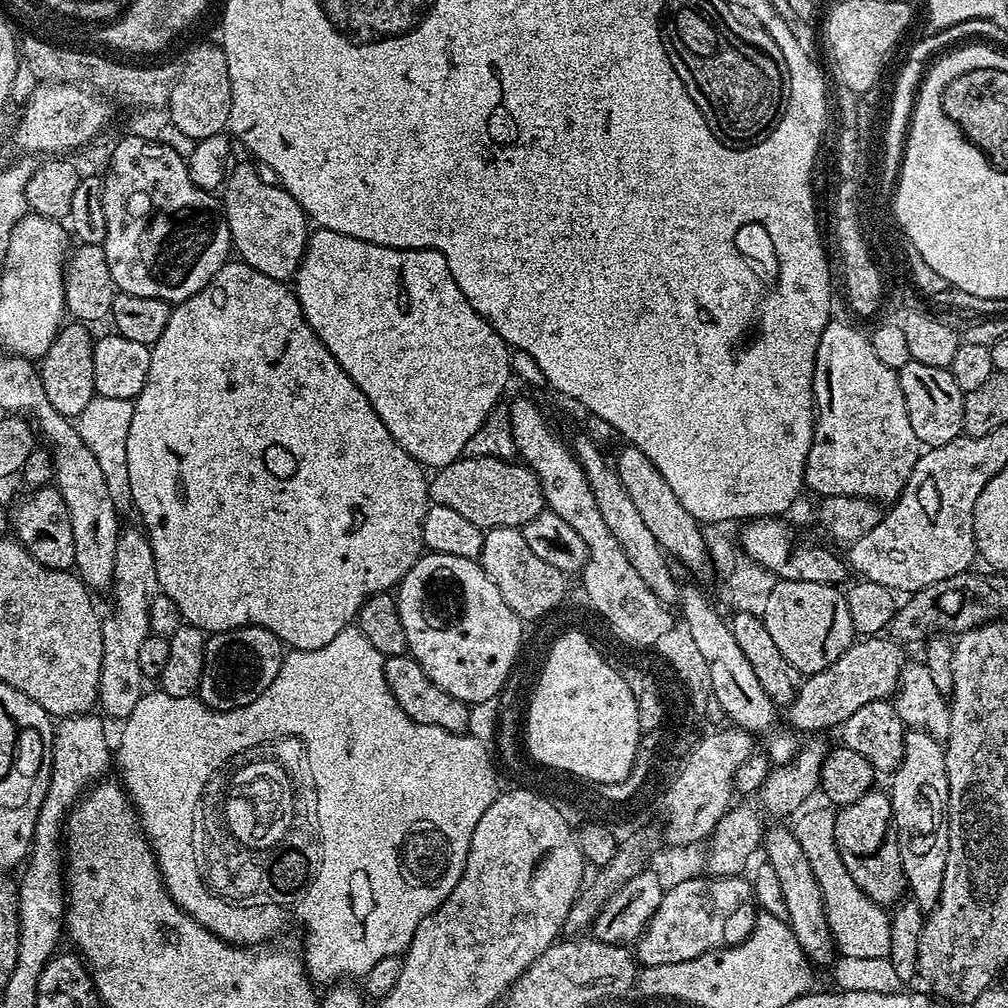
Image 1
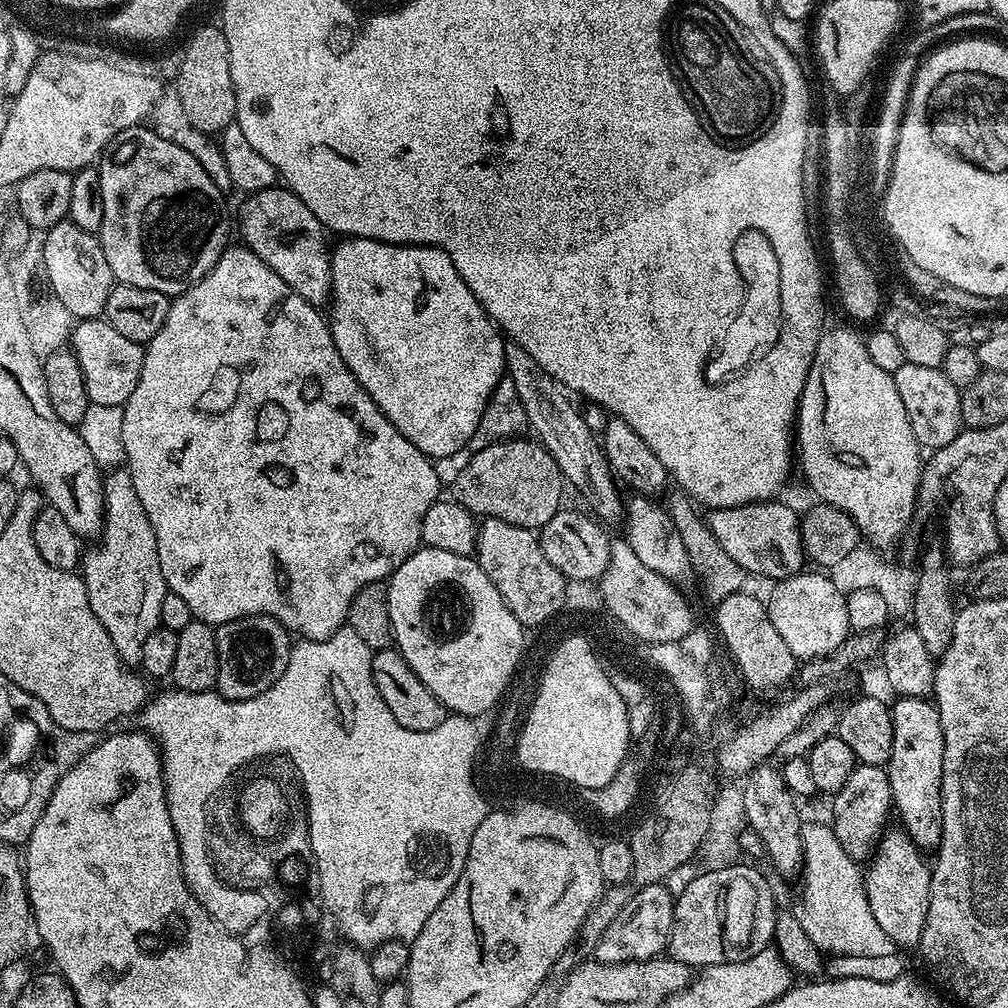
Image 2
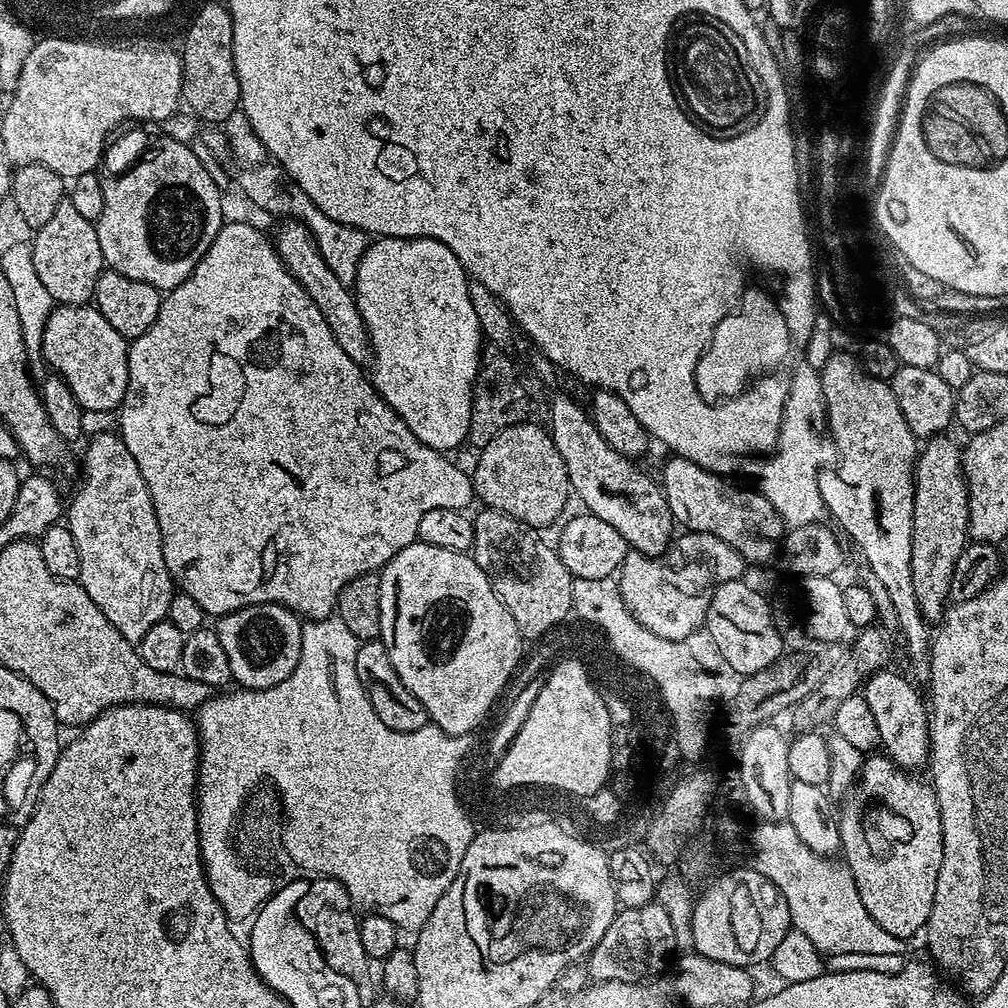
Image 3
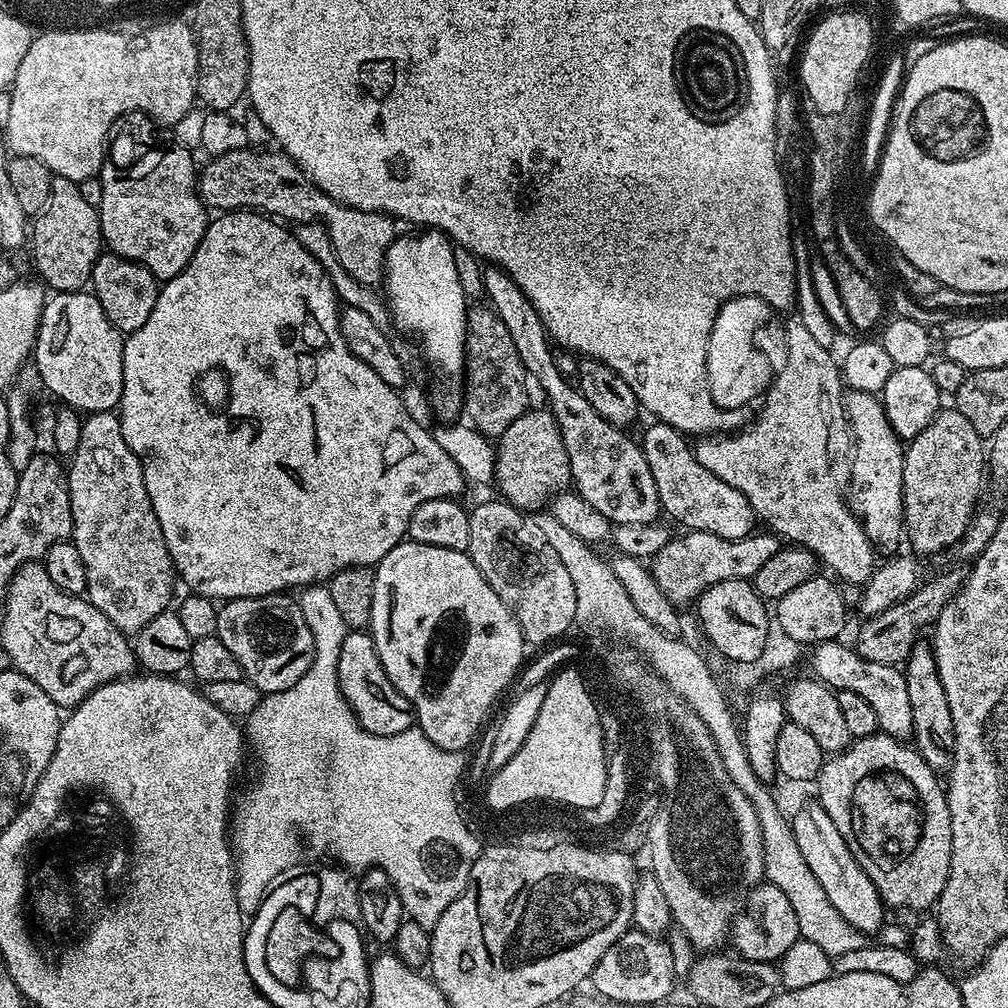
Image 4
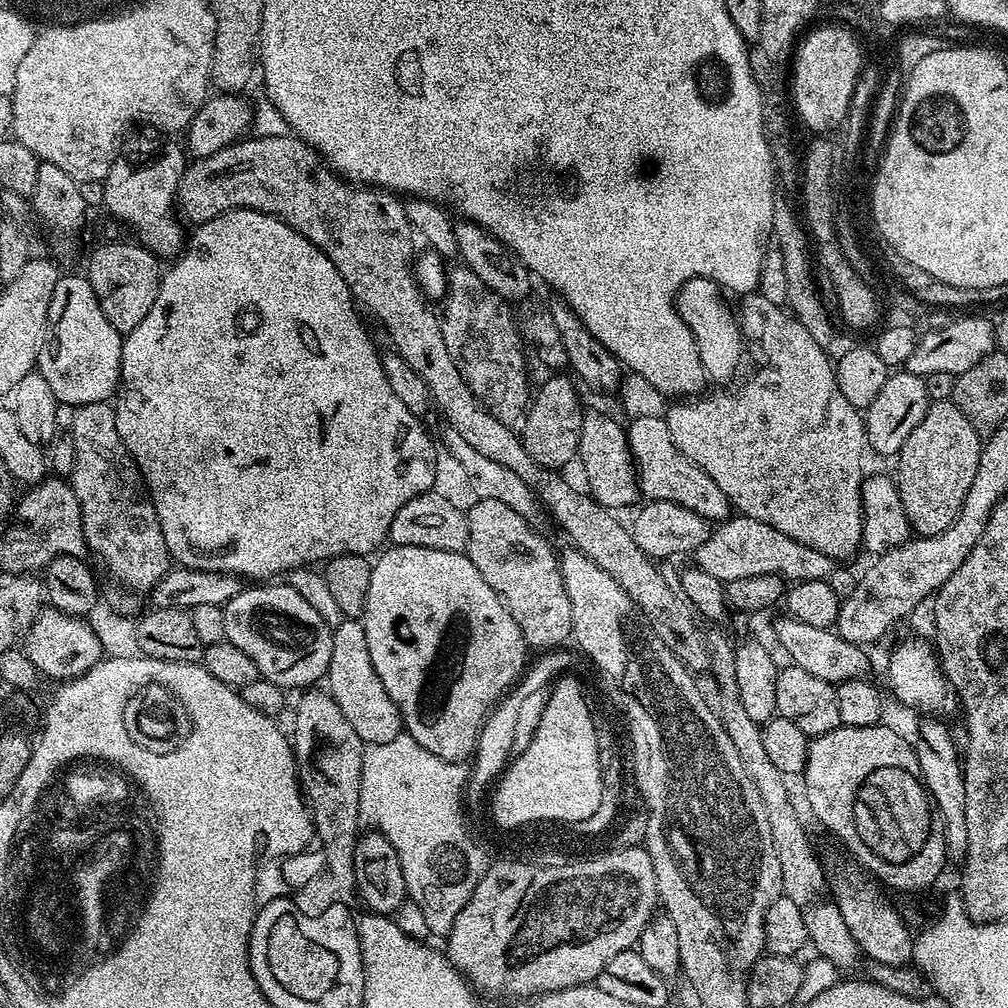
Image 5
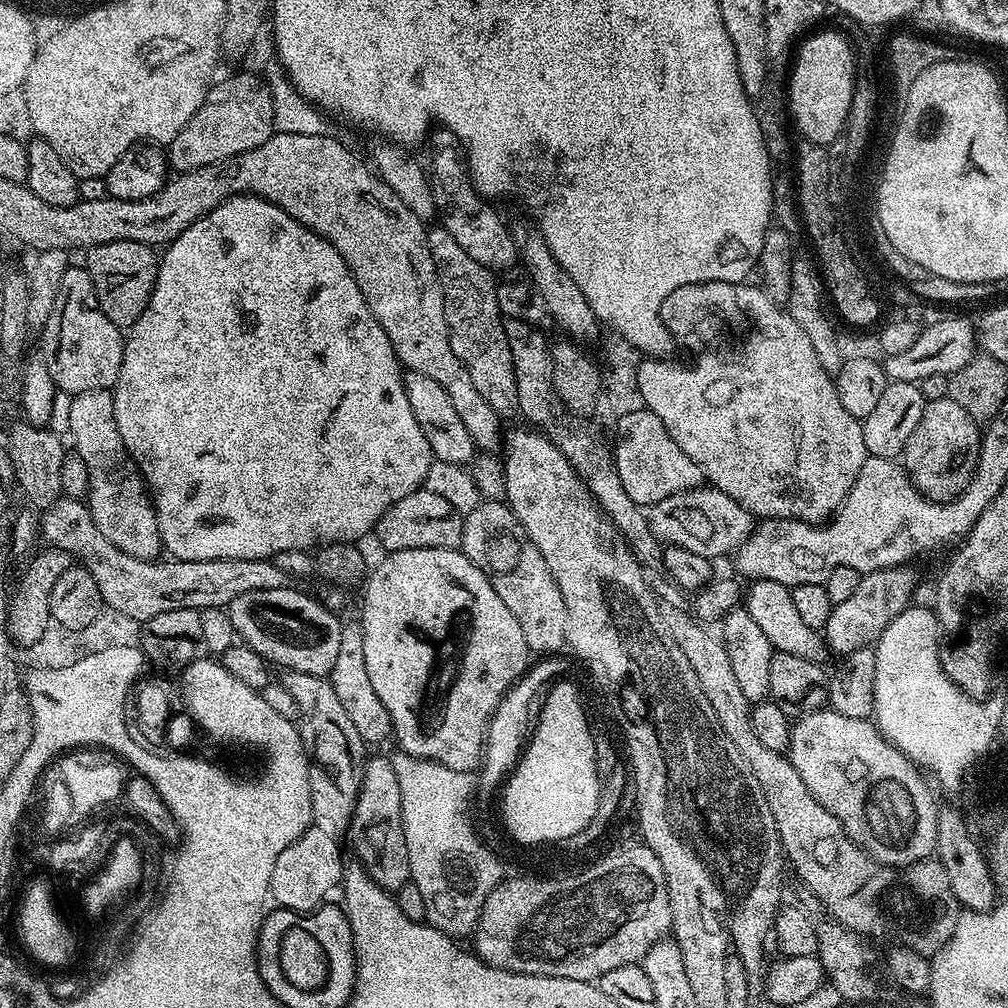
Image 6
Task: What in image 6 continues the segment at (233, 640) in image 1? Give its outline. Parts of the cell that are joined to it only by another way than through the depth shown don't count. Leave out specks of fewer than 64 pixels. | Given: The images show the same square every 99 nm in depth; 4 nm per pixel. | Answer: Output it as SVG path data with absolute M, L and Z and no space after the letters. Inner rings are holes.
M291 586L278 590L250 590L246 594L238 594L234 602L227 606L230 622L234 622L237 637L248 647L268 661L269 665L281 664L281 669L315 676L328 676L334 662L338 659L338 645L342 642L344 624L337 613L325 608L315 595L307 596L304 592L295 592Z

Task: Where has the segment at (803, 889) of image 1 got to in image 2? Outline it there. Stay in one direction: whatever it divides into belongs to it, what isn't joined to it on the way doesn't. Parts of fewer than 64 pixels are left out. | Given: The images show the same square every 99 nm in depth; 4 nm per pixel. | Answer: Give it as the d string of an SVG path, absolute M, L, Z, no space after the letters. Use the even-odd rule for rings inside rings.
M765 762L752 769L743 777L746 798L746 824L754 835L760 839L772 868L780 876L792 880L801 875L804 867L804 851L802 850L802 819L796 809L797 797L786 786L784 773L779 767Z

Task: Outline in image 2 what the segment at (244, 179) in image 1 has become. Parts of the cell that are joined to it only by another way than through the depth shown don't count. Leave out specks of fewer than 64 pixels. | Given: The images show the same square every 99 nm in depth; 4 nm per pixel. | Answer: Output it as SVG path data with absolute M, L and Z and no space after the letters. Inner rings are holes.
M275 187L251 193L240 208L240 236L243 247L249 248L294 294L317 306L329 303L332 294L332 262L329 237L324 225L310 214L310 206L297 196L276 196Z

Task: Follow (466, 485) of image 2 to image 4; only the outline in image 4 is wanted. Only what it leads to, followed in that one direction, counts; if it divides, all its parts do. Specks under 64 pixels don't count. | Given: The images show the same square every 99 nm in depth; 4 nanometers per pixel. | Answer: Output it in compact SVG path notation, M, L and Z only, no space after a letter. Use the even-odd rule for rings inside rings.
M529 407L522 418L514 418L498 437L495 483L500 483L503 499L525 514L543 509L561 490L569 487L572 471L566 442L558 430L558 422L547 407ZM545 503L545 504L544 504Z

